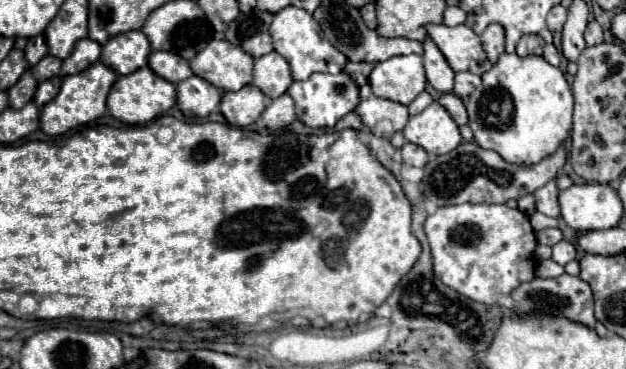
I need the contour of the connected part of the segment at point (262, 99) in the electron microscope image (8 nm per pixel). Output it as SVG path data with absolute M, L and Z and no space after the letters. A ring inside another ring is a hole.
M254 84L244 86L238 92L226 92L220 102L220 112L232 126L248 126L254 124L266 108L266 96L254 88Z

